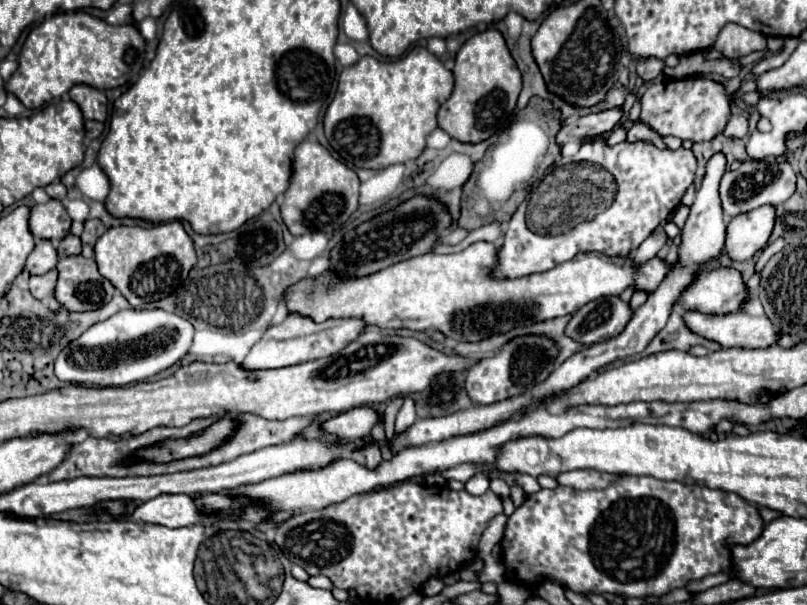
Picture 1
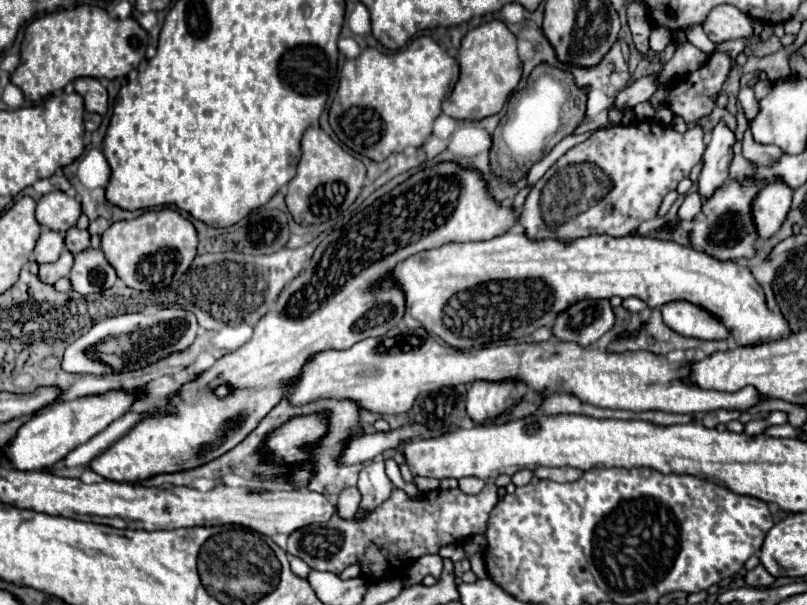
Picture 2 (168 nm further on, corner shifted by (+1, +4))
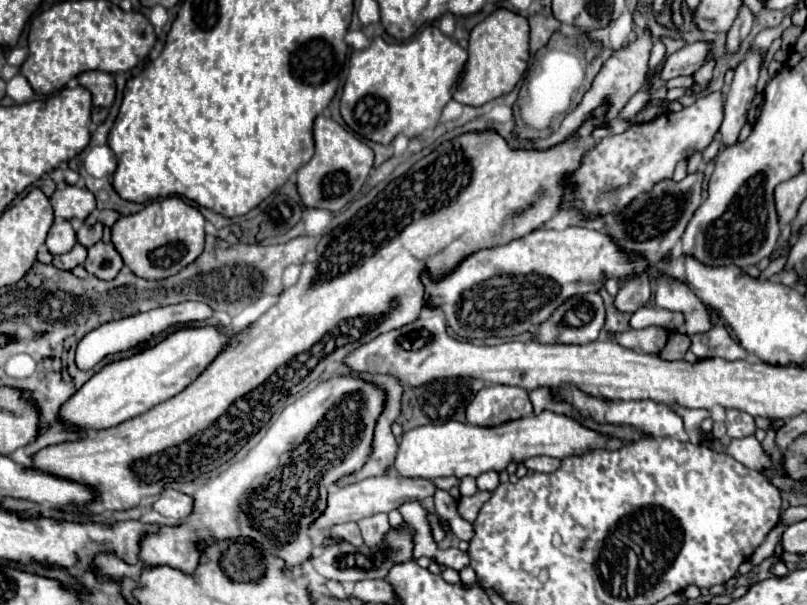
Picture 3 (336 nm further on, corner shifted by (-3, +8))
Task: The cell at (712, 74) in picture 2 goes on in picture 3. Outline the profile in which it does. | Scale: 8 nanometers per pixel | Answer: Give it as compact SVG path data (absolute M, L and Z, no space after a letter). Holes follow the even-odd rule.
M742 4L732 28L728 30L728 40L726 40L726 48L730 52L736 52L740 42L750 34L750 28L752 28L752 22L754 22L754 16L750 12L750 8L746 4Z

